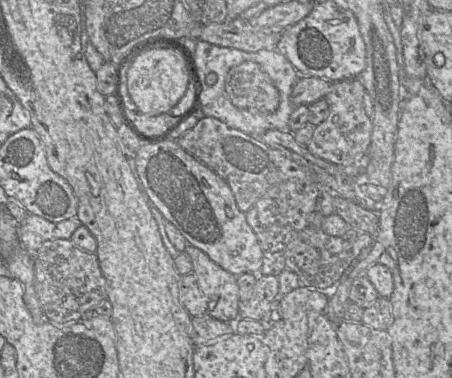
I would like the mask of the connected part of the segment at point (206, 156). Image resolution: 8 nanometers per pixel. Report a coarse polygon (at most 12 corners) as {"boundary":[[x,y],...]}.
{"boundary":[[214,117],[176,141],[246,213],[306,167]]}

